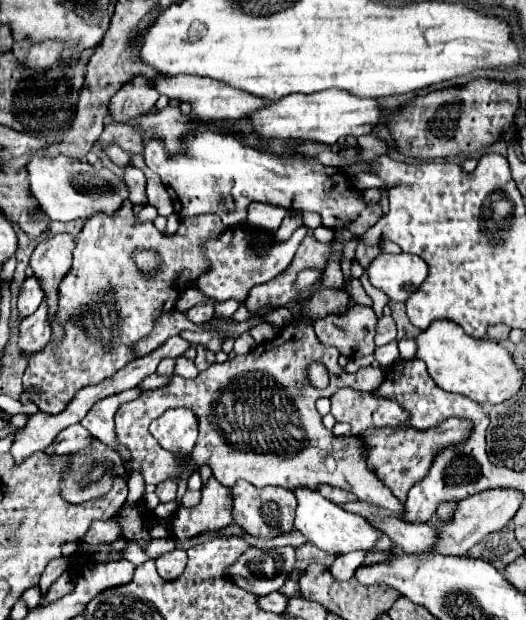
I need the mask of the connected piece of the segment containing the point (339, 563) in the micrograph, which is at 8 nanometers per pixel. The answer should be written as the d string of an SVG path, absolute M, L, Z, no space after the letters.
M355 551L349 555L341 555L335 559L335 563L331 565L331 573L339 579L339 581L347 581L351 579L351 575L355 575L355 569L359 567L359 563L365 559L367 553L363 551Z

